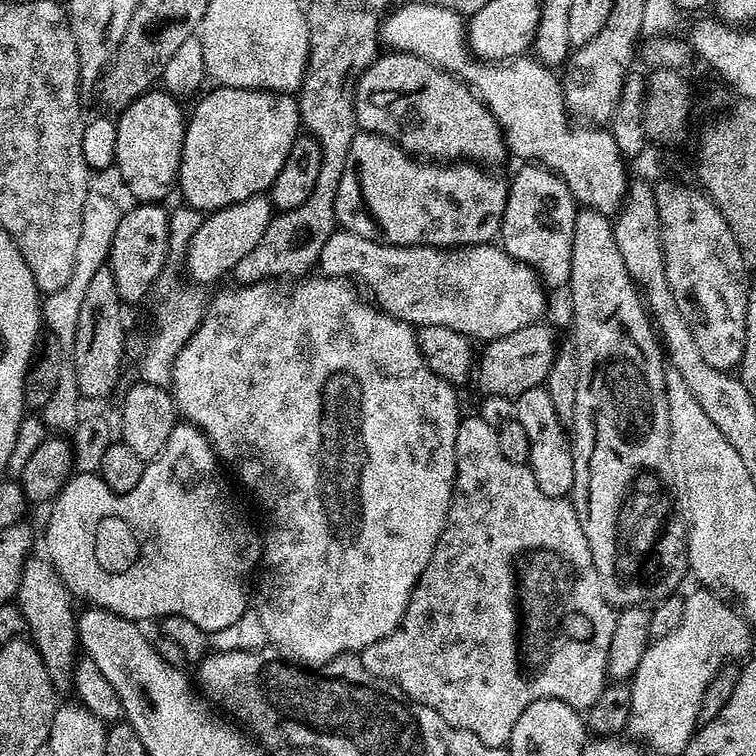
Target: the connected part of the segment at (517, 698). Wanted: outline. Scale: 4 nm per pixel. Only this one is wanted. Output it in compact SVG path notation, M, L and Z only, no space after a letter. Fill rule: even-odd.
M478 414L465 415L461 419L458 438L454 438L454 454L456 487L452 489L452 505L448 507L448 521L438 538L438 546L434 546L434 554L426 570L422 570L415 590L410 594L410 602L406 606L406 614L402 614L402 622L393 632L386 634L386 638L378 638L378 642L366 646L359 657L362 666L366 666L370 674L397 684L410 699L442 714L442 718L446 718L450 726L474 734L482 742L486 742L486 746L504 748L514 730L514 722L518 722L522 710L526 710L530 702L561 700L577 710L590 709L594 702L598 702L598 694L602 694L610 680L608 655L618 612L612 607L606 594L602 594L602 582L590 554L590 542L586 542L586 534L582 534L582 522L578 522L578 514L571 499L550 498L550 494L542 494L542 490L538 490L538 482L534 482L531 468L527 464L510 462L502 455L502 450L498 447L498 429L490 426L490 422L486 422Z

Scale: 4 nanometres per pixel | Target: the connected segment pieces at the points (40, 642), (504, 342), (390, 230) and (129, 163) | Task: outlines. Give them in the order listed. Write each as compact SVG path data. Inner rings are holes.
M30 556L23 566L16 605L26 618L29 637L42 654L43 664L50 674L52 684L60 692L71 689L72 674L78 659L78 616L72 604L74 605L71 593L56 568L45 557Z
M544 322L527 324L514 334L506 334L497 340L489 340L483 345L484 353L479 353L474 364L474 385L484 396L520 396L526 390L539 388L547 381L550 366L558 351L556 332L547 328Z
M360 130L354 142L350 142L346 170L342 170L342 182L338 182L338 194L334 198L336 222L345 232L379 240L381 244L417 244L427 248L447 249L491 244L500 235L509 186L507 179L503 180L492 172L495 171L471 162L444 163L417 159L385 136Z
M149 90L139 96L116 120L115 171L120 171L133 201L155 204L175 189L180 174L184 145L186 112L179 108L177 97L163 90Z

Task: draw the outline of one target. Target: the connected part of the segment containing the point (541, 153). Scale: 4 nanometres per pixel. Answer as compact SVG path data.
M430 2L404 4L401 8L395 8L385 15L382 25L382 40L389 49L421 56L439 68L446 69L453 76L460 77L494 114L500 129L504 132L504 142L513 157L521 156L521 161L543 164L563 178L577 205L598 210L609 218L615 217L624 207L624 198L628 195L630 176L624 173L626 157L620 152L618 143L607 127L585 126L583 123L574 122L568 107L564 105L564 86L561 77L553 69L528 54L507 62L477 60L468 46L465 17L449 8L434 6Z

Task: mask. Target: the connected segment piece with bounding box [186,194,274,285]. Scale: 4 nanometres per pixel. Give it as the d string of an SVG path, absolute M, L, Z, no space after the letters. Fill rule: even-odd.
M267 195L251 196L246 202L238 202L234 206L219 208L217 212L207 213L201 219L194 238L190 240L190 246L186 253L188 260L188 272L197 280L195 283L212 284L215 280L227 277L254 246L258 246L258 238L266 234L266 226L270 226L274 209L271 199Z

